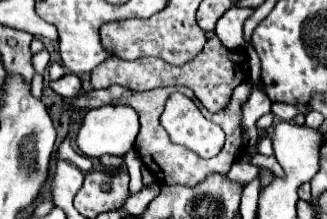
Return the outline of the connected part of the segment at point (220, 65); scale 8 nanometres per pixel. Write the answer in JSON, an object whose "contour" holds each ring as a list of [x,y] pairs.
{"contour":[[[212,36],[202,52],[192,58],[184,66],[172,66],[160,58],[138,58],[132,62],[120,60],[120,58],[108,58],[104,64],[98,64],[92,70],[92,86],[94,88],[108,88],[114,84],[120,84],[130,90],[152,90],[158,86],[188,86],[194,90],[196,98],[202,102],[202,106],[208,112],[222,112],[228,106],[228,100],[238,84],[248,80],[248,58],[242,52],[232,52],[230,48],[224,48],[220,44],[218,36]]]}

